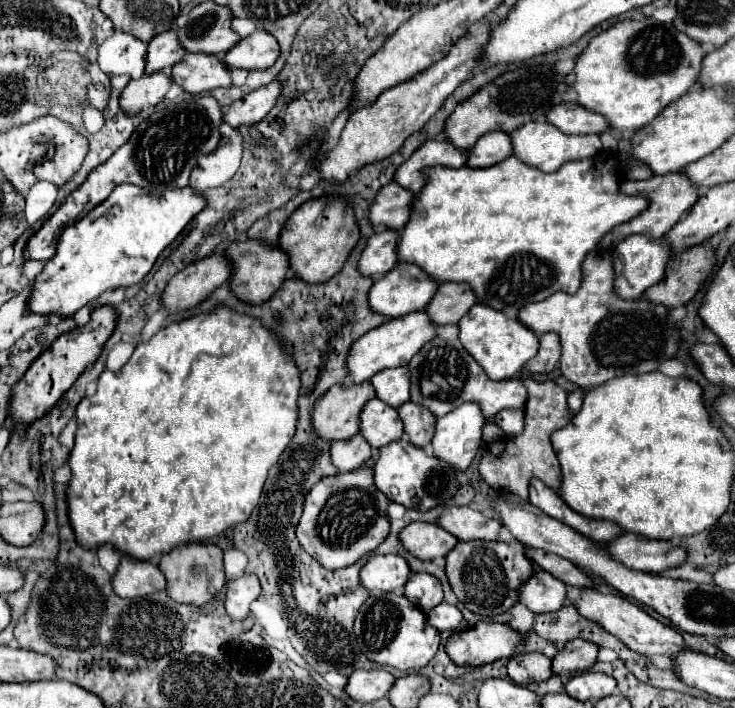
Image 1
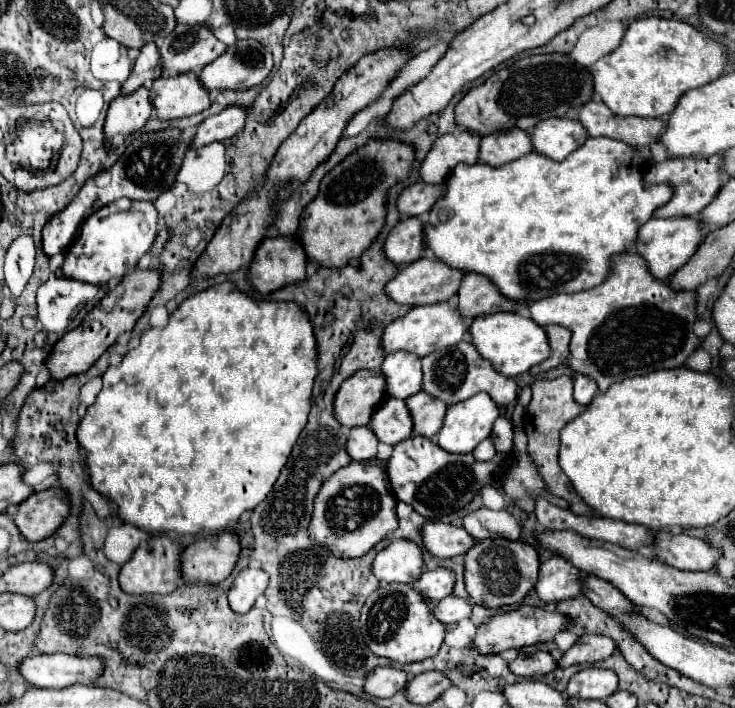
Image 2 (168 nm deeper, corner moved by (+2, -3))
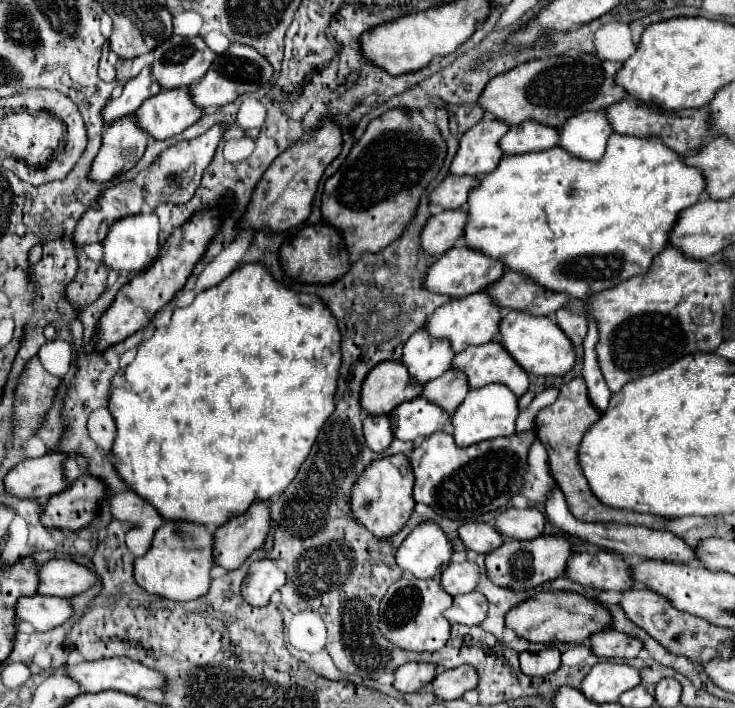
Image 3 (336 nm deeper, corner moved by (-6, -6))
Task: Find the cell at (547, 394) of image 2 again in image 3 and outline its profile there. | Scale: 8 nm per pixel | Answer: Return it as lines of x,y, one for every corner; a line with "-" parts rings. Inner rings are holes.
582,377
572,379
570,383
562,385
558,399
552,405
540,409
540,413
536,417
536,433
538,433
540,441
544,443
544,447
548,451
550,473
552,473
554,481
558,483
558,487
564,491
570,513
580,521
592,521
592,523
610,523
610,521
630,523
630,517
632,517
632,525
662,529
668,519
648,517
648,515
642,515
642,513
630,513
630,511
624,511
624,509
612,509
612,507
600,503
598,497
590,491
588,481
586,481
586,477
580,469
580,463
578,463
578,447
580,447
580,441
582,441
584,433
596,423
596,419
600,419
600,411
596,411
596,407
592,407
592,403
588,399
588,393
586,393
586,383
584,383

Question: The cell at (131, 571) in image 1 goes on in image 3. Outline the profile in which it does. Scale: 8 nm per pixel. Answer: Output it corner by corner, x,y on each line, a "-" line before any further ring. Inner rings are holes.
164,521
154,533
152,547
134,563
136,583
152,595
162,595
172,601
198,599
210,589
210,571
214,567
214,533
206,525
192,525
190,521

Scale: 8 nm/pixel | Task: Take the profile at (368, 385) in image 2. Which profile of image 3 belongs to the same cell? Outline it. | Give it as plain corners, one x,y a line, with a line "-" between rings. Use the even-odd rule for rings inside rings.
382,361
364,379
362,409
388,415
396,405
422,395
422,387
408,381
408,369
404,369
402,361

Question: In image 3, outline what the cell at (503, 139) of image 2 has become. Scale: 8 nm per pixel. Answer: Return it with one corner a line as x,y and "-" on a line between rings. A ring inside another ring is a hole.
524,121
520,125
512,125
510,131
500,139
500,147
506,155
520,155
530,151
544,151
556,147
558,129
550,125
540,125
538,121

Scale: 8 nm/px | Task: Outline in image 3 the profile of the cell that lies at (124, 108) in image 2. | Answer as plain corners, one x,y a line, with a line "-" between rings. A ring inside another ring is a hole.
134,115
114,121
102,131
102,147
88,173
90,181
106,183
130,171
144,155
148,135
136,127

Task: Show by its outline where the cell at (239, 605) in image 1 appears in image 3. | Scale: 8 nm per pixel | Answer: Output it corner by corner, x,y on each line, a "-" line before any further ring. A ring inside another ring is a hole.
258,559
250,565
250,571
242,583
242,595
250,605
268,605
274,591
286,583
286,573
276,567
272,559

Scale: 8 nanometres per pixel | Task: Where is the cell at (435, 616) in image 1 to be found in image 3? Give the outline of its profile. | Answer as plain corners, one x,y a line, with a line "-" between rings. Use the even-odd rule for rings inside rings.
464,593
456,595
452,607
444,613
450,623
462,625
480,625
488,613
488,599
482,593

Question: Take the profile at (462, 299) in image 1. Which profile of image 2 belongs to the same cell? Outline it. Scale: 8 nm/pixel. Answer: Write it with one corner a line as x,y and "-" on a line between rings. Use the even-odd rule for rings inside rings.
466,274
462,278
458,290
458,312
464,318
476,318
492,312
510,312
516,308
518,308
516,302
500,298
498,290
490,284
486,276

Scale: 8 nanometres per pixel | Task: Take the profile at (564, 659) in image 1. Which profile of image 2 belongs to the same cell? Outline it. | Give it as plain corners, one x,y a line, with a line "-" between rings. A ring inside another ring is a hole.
584,634
578,638
578,642
564,654
564,658
558,662
560,668
568,668
572,664
596,664
606,660
616,650
614,640
606,636
590,636

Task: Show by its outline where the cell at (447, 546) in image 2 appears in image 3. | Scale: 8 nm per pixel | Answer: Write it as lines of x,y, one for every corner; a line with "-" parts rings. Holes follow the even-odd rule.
466,523
458,529
458,533
466,549
472,549
484,555
498,549
504,543
504,535
494,525
488,525
488,523

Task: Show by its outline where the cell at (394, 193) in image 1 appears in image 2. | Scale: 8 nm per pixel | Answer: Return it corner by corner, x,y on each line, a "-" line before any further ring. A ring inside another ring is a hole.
416,182
412,186
406,186
398,198
396,198
396,210
408,218
408,216
424,216
430,212
434,202
442,196
444,186
430,186
424,182

